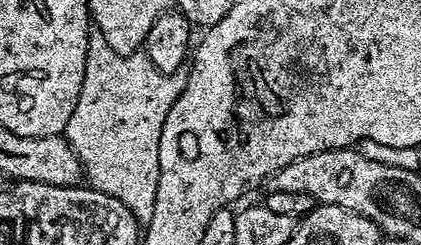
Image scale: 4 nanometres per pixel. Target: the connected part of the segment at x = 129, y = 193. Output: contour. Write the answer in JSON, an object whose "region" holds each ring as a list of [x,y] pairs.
{"region":[[[96,28],[91,29],[88,56],[84,64],[84,84],[80,88],[76,108],[72,108],[72,116],[66,125],[64,137],[81,162],[81,173],[90,189],[112,196],[118,206],[129,208],[142,224],[152,220],[152,208],[156,204],[156,188],[160,180],[162,125],[185,83],[185,73],[160,72],[147,60],[145,53],[125,55],[112,52],[102,33]]]}

